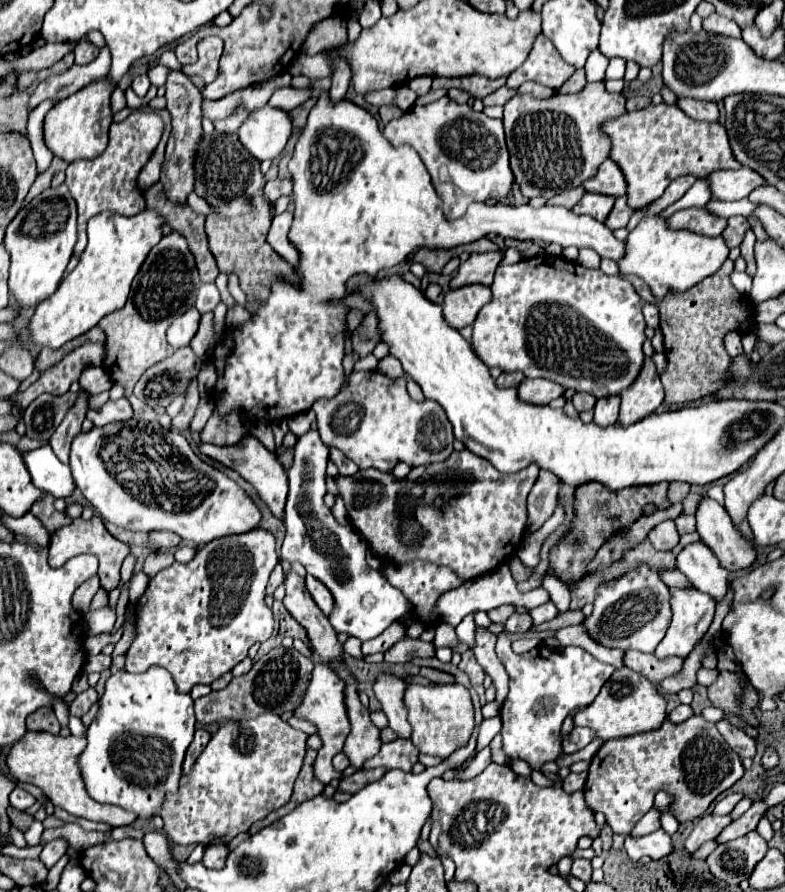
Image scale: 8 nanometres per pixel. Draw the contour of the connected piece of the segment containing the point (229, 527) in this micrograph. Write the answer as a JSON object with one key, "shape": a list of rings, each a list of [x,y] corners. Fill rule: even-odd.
{"shape":[[[130,419],[126,423],[110,423],[102,429],[94,427],[88,433],[78,433],[72,441],[70,469],[76,487],[98,511],[98,515],[130,531],[172,531],[184,541],[192,541],[194,545],[206,545],[226,535],[252,531],[258,527],[262,517],[260,509],[242,487],[238,487],[218,469],[200,461],[184,435],[162,429],[158,423],[156,427],[152,427],[150,423]],[[124,429],[130,429],[130,443],[120,443],[120,433]]]}

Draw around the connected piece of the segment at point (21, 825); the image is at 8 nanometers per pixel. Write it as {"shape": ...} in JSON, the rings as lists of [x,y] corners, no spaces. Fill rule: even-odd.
{"shape":[[[8,807],[8,817],[10,817],[12,825],[14,825],[14,827],[18,827],[20,831],[24,831],[24,829],[34,821],[34,817],[32,817],[32,815],[28,815],[28,813],[20,813],[20,811],[18,811],[18,809],[14,809],[14,807]]]}

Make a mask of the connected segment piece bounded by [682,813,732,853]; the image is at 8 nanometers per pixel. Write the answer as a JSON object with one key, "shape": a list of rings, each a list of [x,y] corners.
{"shape":[[[714,813],[702,815],[700,821],[694,825],[692,833],[688,835],[688,839],[684,841],[682,847],[692,853],[692,851],[696,851],[704,841],[710,841],[710,839],[718,837],[718,833],[720,833],[726,825],[730,825],[730,823],[732,823],[732,817],[730,817],[730,815],[724,815],[724,817],[714,815]]]}

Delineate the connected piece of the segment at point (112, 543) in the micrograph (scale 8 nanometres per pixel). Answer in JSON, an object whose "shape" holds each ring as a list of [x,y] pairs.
{"shape":[[[92,517],[90,521],[74,519],[72,525],[66,525],[66,527],[58,529],[58,531],[52,535],[48,549],[50,549],[48,561],[50,561],[50,565],[56,563],[56,567],[60,567],[64,561],[68,561],[68,559],[72,559],[72,557],[76,557],[76,555],[80,555],[80,553],[92,553],[92,555],[96,555],[98,561],[100,561],[98,577],[100,577],[102,587],[104,587],[106,591],[112,591],[114,587],[120,585],[120,565],[122,565],[124,557],[130,553],[130,549],[128,549],[126,543],[114,539],[114,537],[106,531],[106,527],[104,527],[104,523],[102,523],[100,517]]]}

